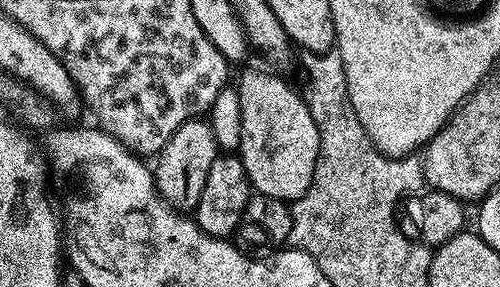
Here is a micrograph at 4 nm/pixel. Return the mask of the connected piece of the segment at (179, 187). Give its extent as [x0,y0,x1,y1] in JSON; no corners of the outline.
[152,120,218,212]

